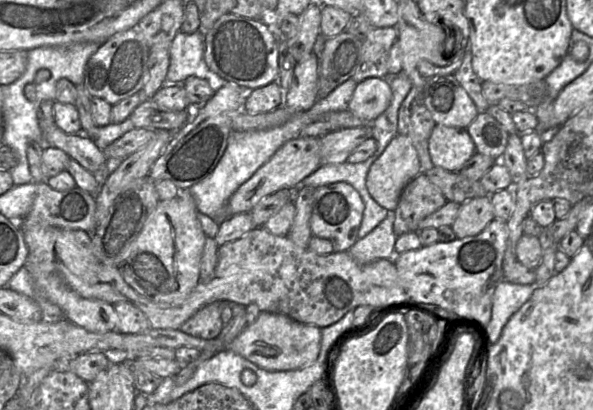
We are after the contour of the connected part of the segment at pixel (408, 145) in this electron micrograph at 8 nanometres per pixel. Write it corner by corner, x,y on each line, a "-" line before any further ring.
398,133
371,165
366,186
380,206
395,211
404,187
420,173
416,148
408,136

